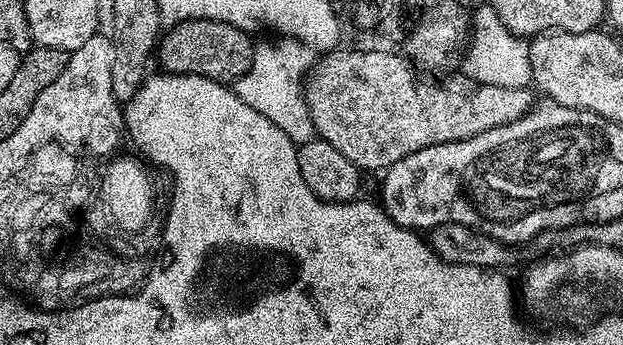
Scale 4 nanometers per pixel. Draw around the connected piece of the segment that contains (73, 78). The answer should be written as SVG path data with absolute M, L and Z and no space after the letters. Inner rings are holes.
M96 34L87 42L76 48L67 57L65 70L54 82L49 82L45 90L33 102L33 110L29 110L29 118L21 122L22 128L51 128L51 136L47 140L59 140L59 136L71 136L71 140L79 140L79 136L99 136L99 144L107 148L107 140L115 144L115 132L119 132L119 123L125 119L121 102L113 94L113 54L115 41L110 35Z

